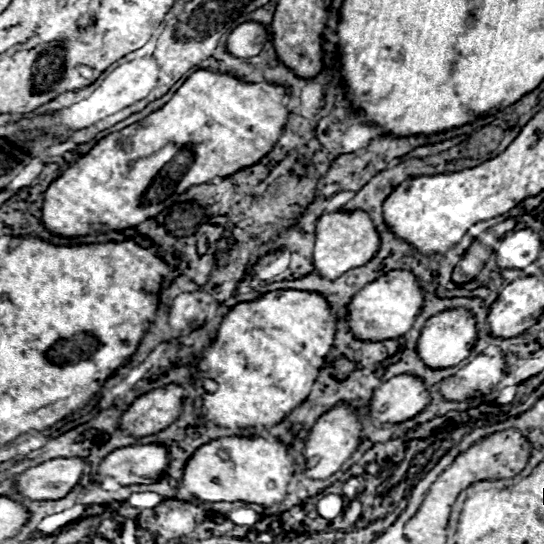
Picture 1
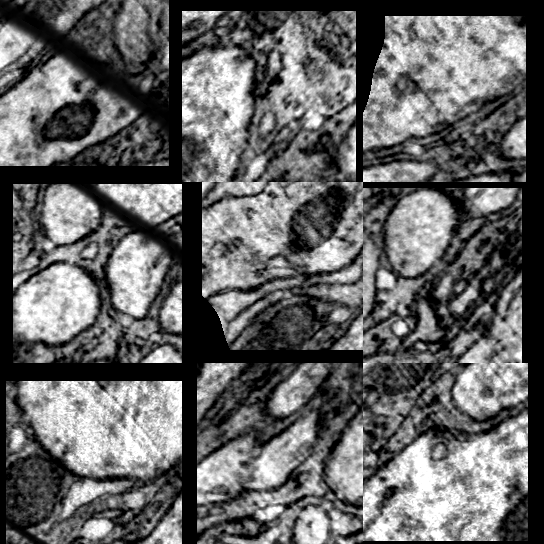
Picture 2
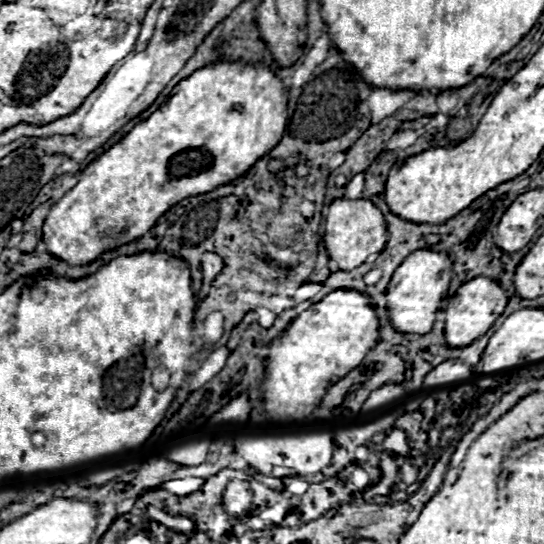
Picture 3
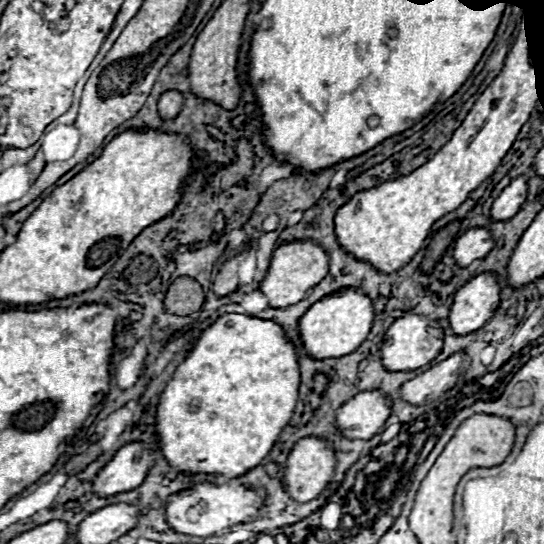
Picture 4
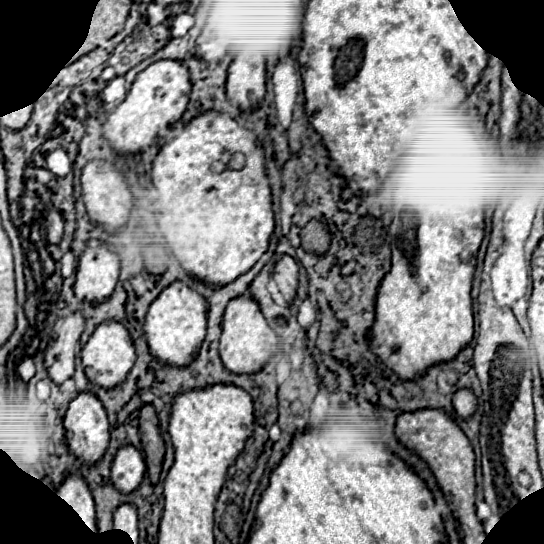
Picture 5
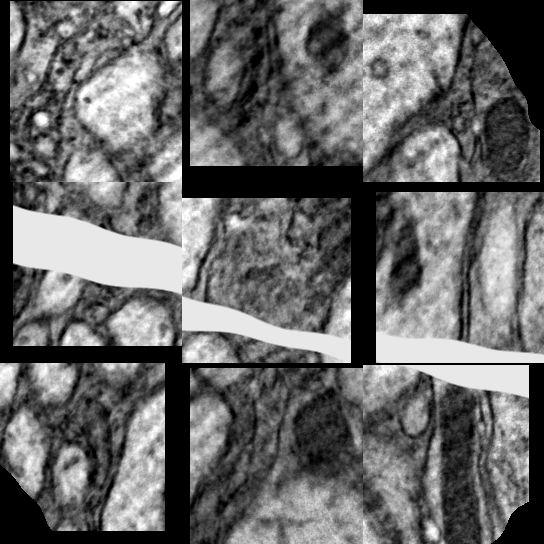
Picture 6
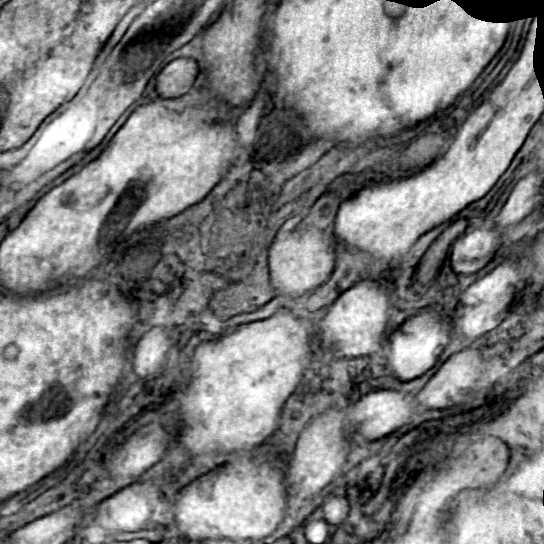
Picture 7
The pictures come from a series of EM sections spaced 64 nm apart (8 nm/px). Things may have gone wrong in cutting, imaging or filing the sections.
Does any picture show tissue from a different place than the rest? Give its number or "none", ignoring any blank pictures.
none

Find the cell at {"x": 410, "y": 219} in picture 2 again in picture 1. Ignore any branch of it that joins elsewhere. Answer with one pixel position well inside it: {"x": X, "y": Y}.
{"x": 337, "y": 434}

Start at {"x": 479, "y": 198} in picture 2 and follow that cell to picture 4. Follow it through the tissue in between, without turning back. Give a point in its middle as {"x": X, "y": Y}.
{"x": 360, "y": 419}

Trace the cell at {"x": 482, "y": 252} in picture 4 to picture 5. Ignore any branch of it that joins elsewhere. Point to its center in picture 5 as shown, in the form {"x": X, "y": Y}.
{"x": 127, "y": 471}

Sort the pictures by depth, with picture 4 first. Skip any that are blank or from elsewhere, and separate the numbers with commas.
4, 5, 1, 7, 6, 3, 2

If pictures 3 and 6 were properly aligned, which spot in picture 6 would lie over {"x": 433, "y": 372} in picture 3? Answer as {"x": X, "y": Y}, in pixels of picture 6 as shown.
{"x": 76, "y": 296}

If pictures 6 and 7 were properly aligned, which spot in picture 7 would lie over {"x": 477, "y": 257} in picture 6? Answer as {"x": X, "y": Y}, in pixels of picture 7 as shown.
{"x": 82, "y": 148}

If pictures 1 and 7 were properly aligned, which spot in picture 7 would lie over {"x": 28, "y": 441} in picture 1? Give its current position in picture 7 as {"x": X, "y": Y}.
{"x": 8, "y": 505}

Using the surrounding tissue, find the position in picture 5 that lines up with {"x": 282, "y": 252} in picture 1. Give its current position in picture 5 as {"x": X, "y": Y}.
{"x": 280, "y": 293}

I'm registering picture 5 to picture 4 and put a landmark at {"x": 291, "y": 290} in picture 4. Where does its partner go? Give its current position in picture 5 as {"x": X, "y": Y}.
{"x": 237, "y": 311}

